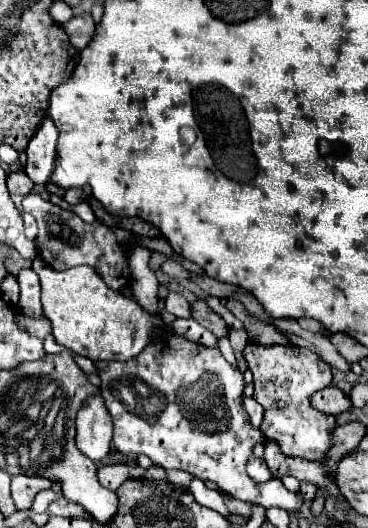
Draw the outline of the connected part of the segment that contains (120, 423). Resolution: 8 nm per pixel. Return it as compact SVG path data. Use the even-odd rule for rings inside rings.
M170 336L166 344L160 344L158 348L154 342L142 350L134 360L126 362L96 362L100 370L100 390L102 398L106 404L106 410L112 416L114 424L114 446L122 454L146 454L156 466L160 468L178 468L186 470L200 480L212 480L218 484L220 490L226 494L244 500L248 504L256 504L262 508L272 508L278 506L288 512L298 512L302 508L302 494L300 492L286 492L284 490L284 500L282 500L282 482L262 482L256 484L248 474L246 474L246 462L248 454L254 448L254 438L250 438L250 418L242 408L242 390L244 390L244 380L242 372L234 370L218 350L204 348L198 344L192 344L184 338ZM206 378L218 378L218 390L202 394L194 394L196 386L202 386Z

